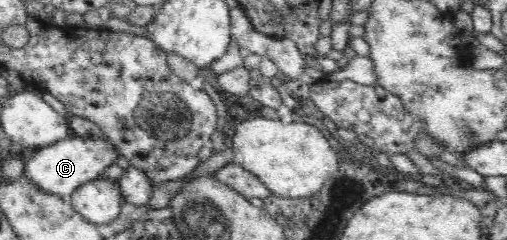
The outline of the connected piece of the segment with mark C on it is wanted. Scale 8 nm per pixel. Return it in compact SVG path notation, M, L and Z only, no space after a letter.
M65 137L51 145L27 154L24 176L39 189L51 195L70 197L84 183L105 176L105 170L117 159L119 152L111 141L93 137Z

